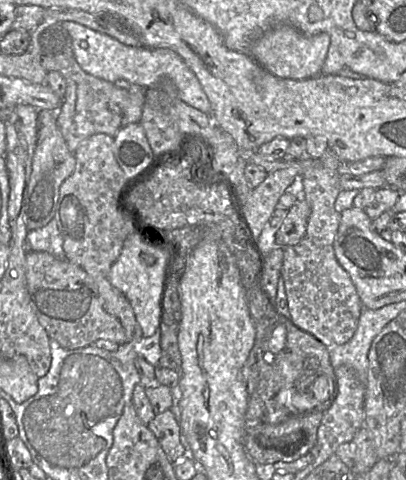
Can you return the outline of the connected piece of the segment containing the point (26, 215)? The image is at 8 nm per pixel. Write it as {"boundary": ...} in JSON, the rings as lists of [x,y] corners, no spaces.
{"boundary":[[[39,110],[38,114],[37,143],[31,162],[30,173],[23,191],[20,212],[28,231],[41,229],[54,220],[59,203],[60,186],[75,169],[75,158],[68,150],[56,124],[56,112]]]}

